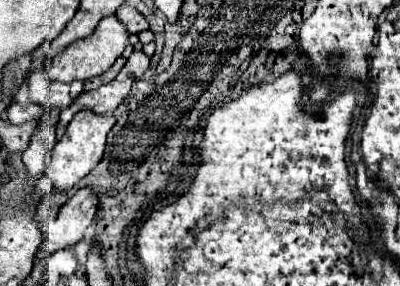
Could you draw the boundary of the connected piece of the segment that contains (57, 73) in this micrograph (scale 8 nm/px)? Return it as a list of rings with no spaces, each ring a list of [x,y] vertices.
[[[116,16],[102,18],[92,36],[76,40],[74,44],[70,44],[70,48],[66,48],[66,52],[62,52],[50,60],[50,64],[46,66],[50,78],[58,80],[58,82],[72,82],[72,80],[88,80],[92,76],[100,76],[124,52],[124,48],[128,46],[128,36],[130,34],[128,34],[126,26]]]

